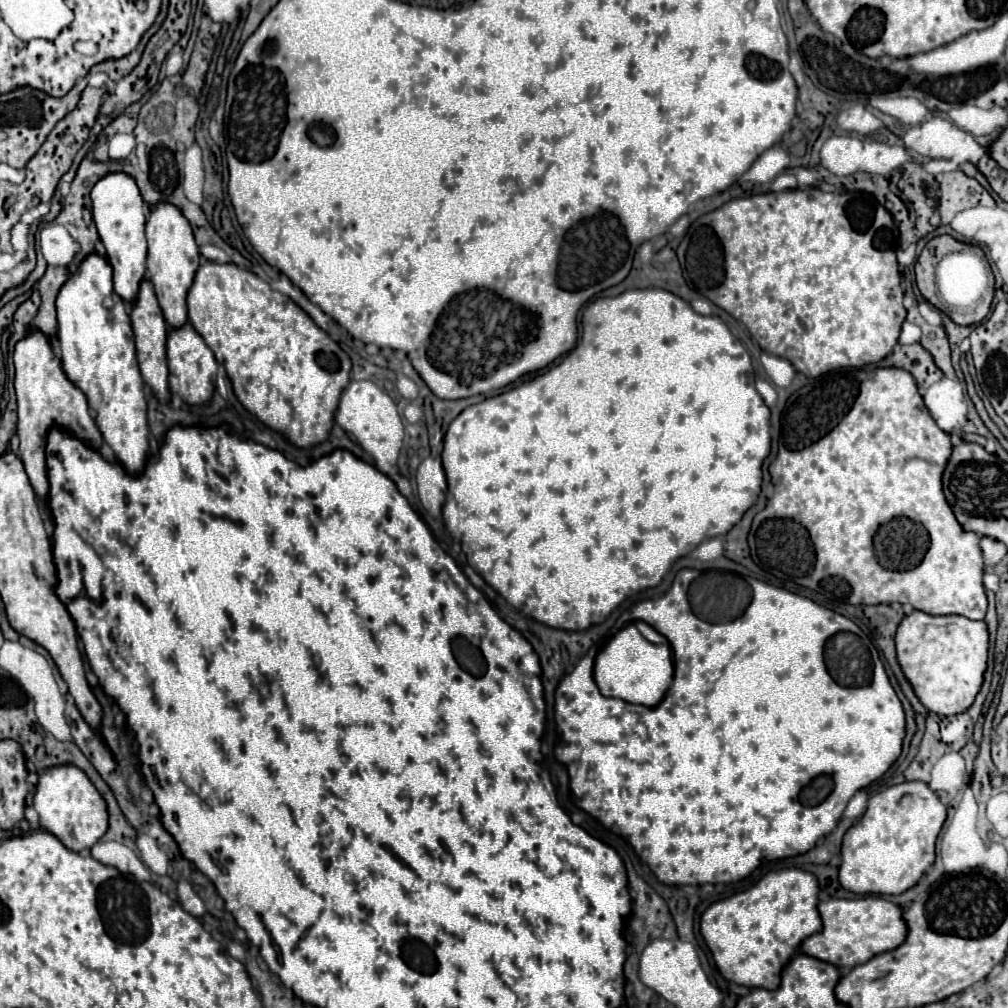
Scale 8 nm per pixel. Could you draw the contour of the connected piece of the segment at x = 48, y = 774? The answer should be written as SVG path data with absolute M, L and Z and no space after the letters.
M61 765L43 771L39 775L33 807L39 813L41 827L53 833L67 849L77 853L83 849L91 849L109 829L107 803L89 781L89 777L75 765Z

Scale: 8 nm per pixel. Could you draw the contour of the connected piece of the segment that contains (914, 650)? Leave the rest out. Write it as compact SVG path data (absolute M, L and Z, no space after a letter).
M913 611L901 621L895 643L903 673L929 711L949 717L973 705L987 671L989 631L985 621L973 621L963 615L935 617Z

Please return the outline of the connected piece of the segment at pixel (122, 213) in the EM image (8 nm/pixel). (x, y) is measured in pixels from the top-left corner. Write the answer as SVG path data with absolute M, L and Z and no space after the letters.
M109 173L105 175L91 191L91 201L93 201L93 221L99 231L99 239L105 245L107 251L107 261L113 267L113 283L115 283L115 293L133 305L133 297L137 297L137 285L145 279L145 259L147 259L147 241L145 241L145 205L143 197L137 189L137 183L125 175L125 173Z

